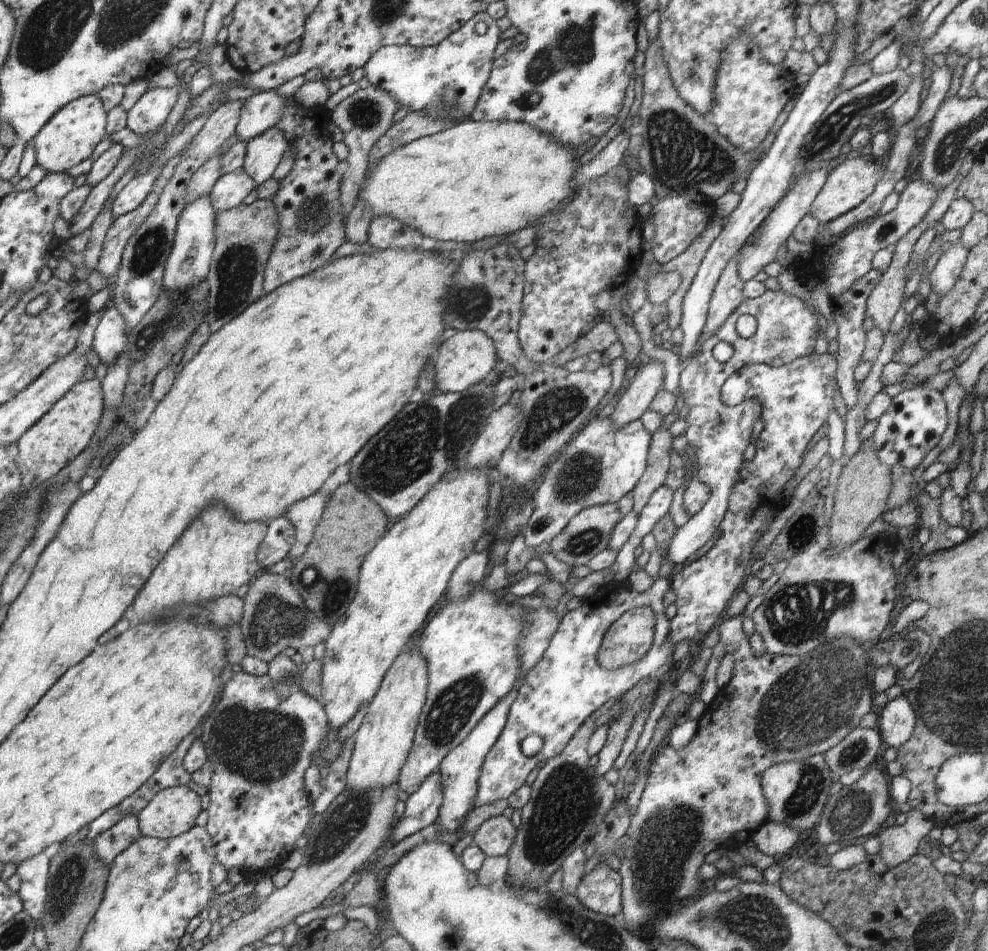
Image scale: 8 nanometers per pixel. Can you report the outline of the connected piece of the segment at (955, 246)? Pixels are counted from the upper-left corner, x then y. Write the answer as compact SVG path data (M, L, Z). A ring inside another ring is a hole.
M956 241L948 245L929 276L930 286L934 292L940 295L948 294L954 288L964 268L967 254L968 248L964 248L962 242Z

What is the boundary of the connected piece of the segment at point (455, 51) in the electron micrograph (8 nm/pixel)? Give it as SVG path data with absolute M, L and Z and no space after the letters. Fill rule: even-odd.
M478 12L468 22L445 38L440 44L433 47L414 47L410 45L388 45L383 46L363 66L365 76L372 86L386 90L394 96L396 104L410 108L411 112L424 112L434 118L442 118L450 112L450 108L456 108L464 120L470 121L472 112L476 108L476 102L482 94L492 70L494 62L494 50L501 42L499 39L500 30L496 21L490 18L488 13Z

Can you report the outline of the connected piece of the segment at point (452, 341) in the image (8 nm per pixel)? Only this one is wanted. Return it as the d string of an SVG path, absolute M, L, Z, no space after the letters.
M482 330L459 331L438 347L434 356L434 370L437 390L442 393L464 392L470 386L482 382L492 372L498 361L494 342Z

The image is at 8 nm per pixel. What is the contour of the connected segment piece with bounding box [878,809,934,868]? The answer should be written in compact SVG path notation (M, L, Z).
M910 810L906 822L902 825L884 828L878 832L880 840L879 855L886 866L894 868L916 855L920 840L926 838L934 824L920 810Z

